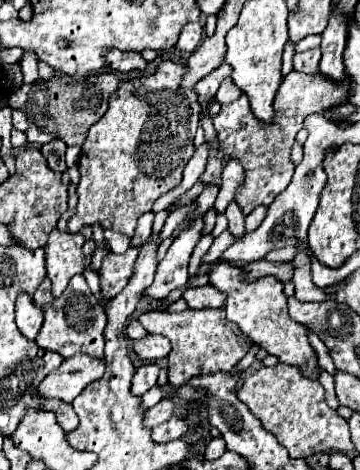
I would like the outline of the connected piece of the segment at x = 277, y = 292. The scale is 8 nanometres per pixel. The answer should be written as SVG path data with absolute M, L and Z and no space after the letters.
M215 264L215 268L209 272L209 278L211 278L211 286L227 294L227 302L225 302L227 320L237 324L239 330L245 336L249 336L253 344L267 350L267 354L277 356L279 362L299 368L307 378L319 380L321 366L317 364L317 354L309 344L307 326L291 320L287 310L287 296L283 294L283 284L277 278L265 276L257 282L245 282L241 268L233 264Z

